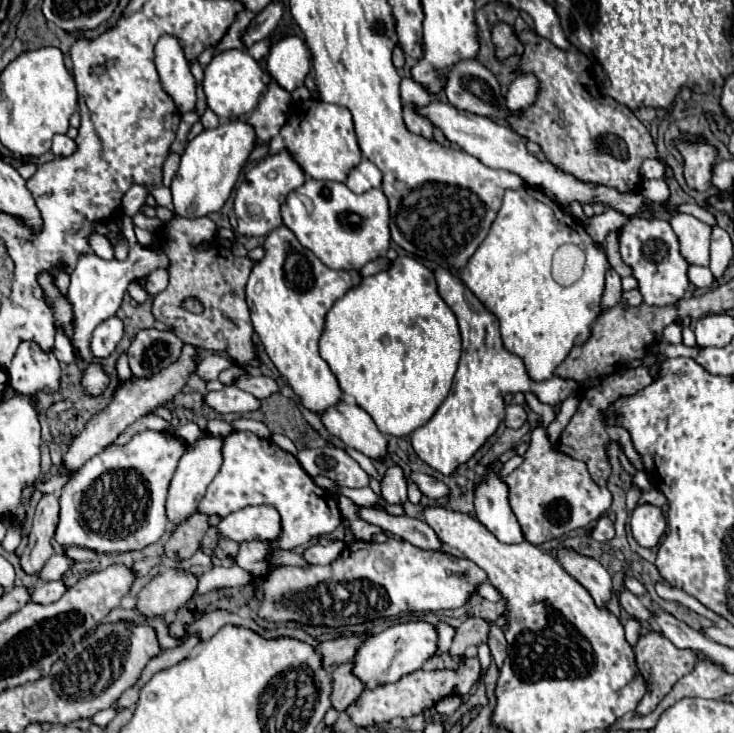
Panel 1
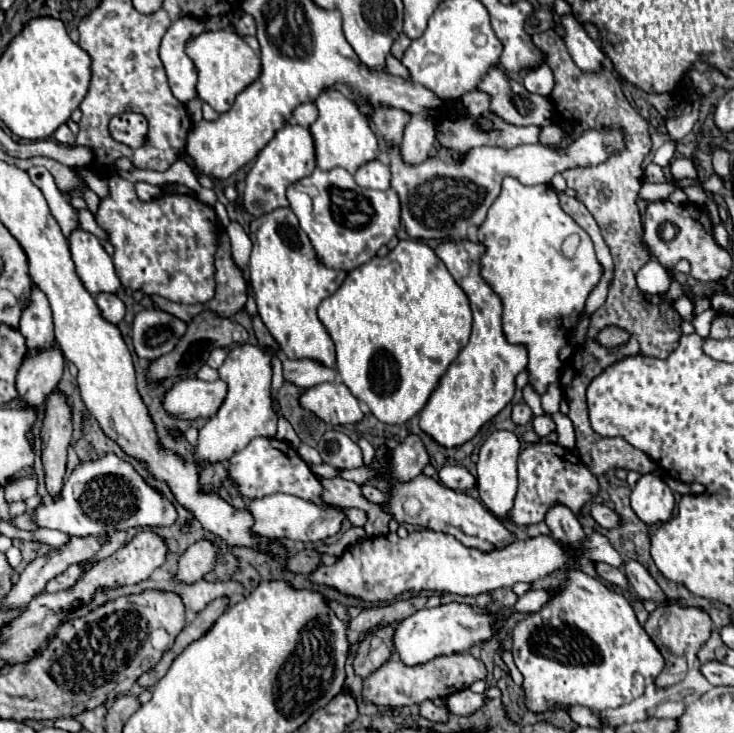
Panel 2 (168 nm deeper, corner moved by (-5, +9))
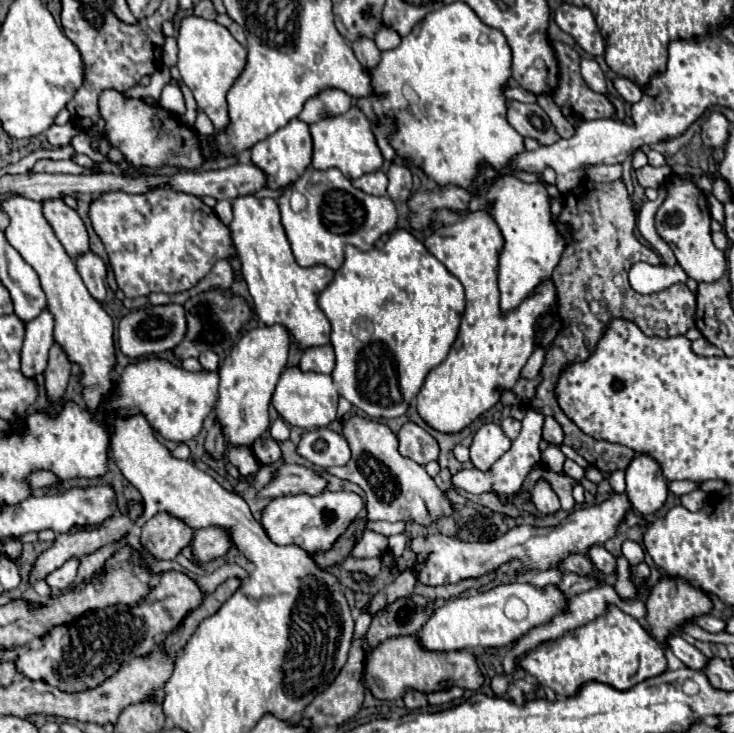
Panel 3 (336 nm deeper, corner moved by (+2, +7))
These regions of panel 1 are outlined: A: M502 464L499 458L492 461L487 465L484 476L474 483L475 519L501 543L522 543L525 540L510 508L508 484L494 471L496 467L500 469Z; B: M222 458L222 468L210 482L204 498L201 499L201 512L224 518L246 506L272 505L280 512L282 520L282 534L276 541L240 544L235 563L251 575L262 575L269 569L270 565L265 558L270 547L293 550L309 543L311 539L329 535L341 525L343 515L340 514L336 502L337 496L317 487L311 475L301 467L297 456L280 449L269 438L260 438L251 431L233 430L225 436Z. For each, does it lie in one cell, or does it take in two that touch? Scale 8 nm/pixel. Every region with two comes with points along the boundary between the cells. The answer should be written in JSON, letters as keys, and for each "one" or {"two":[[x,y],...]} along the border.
{"A":"one","B":"one"}

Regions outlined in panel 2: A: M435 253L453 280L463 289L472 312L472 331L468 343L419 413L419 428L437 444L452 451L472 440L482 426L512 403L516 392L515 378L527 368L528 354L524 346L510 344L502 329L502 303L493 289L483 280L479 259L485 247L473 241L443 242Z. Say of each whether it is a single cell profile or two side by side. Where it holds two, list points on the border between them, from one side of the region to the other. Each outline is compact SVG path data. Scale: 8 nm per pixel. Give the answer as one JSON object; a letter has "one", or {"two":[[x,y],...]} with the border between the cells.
{"A":"one"}

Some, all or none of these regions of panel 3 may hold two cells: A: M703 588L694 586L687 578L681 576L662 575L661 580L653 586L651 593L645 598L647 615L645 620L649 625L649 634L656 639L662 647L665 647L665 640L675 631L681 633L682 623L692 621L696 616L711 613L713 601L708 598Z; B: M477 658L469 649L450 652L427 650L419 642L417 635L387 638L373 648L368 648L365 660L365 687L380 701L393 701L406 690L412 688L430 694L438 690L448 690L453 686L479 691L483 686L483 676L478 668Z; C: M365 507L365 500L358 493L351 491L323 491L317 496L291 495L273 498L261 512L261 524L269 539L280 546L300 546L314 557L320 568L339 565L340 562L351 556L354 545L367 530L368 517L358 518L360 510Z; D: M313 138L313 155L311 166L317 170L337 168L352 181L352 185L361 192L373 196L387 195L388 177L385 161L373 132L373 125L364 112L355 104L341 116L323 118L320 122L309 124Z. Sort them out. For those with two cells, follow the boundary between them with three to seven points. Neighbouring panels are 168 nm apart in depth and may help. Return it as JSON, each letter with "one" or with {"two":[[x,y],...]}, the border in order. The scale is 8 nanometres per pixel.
{"A":"one","B":"one","C":{"two":[[355,520],[339,536],[331,548],[326,551],[311,553]]},"D":{"two":[[383,170],[369,171],[351,180]]}}

